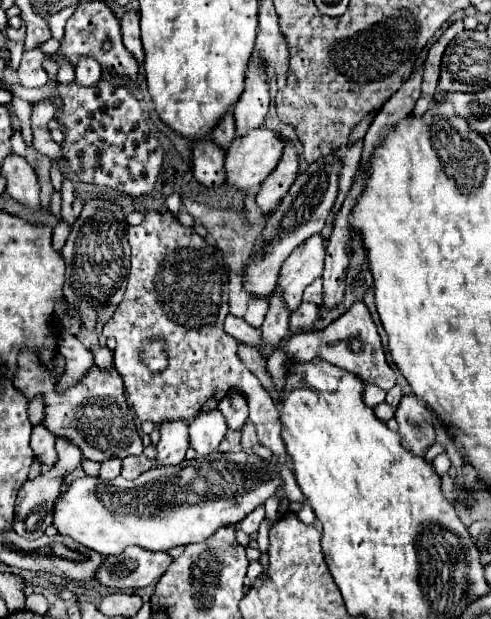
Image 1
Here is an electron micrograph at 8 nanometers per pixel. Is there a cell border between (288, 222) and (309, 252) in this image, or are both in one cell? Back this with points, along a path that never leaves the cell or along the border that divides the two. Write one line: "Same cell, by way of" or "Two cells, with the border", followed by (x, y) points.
Two cells, with the border (278, 277), (279, 270), (287, 261), (287, 258), (295, 251), (295, 248), (302, 246), (308, 239), (311, 239), (311, 236), (319, 234)

